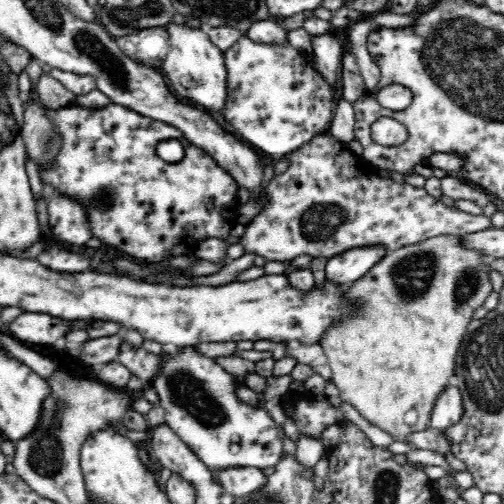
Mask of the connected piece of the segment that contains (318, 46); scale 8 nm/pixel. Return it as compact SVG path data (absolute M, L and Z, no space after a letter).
M330 32L312 35L311 43L313 67L333 87L336 80L340 79L341 62L346 48Z

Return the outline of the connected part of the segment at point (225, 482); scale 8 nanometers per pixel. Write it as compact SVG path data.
M226 468L216 472L219 484L224 490L234 496L240 498L250 493L255 493L256 489L262 488L267 481L267 476L258 468Z

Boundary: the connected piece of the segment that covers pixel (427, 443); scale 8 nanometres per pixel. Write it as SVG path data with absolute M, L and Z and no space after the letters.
M428 428L426 430L419 430L418 432L410 433L404 440L417 448L439 452L456 473L468 471L464 462L452 456L449 440L438 429Z

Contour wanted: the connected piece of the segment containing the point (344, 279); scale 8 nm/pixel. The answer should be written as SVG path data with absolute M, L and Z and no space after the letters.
M378 245L354 248L331 257L326 264L325 280L335 282L339 286L351 284L362 278L370 268L374 268L387 252L386 248Z

